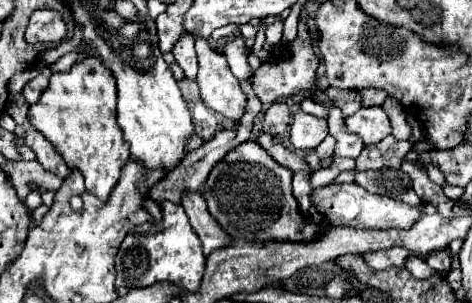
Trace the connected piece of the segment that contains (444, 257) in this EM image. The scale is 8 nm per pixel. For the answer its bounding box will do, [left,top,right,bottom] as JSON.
[426,251,452,271]

